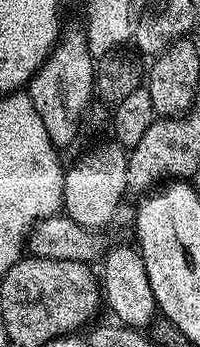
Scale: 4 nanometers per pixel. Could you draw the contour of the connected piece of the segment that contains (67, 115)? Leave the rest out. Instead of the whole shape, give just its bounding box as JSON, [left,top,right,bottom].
[29,29,95,148]

